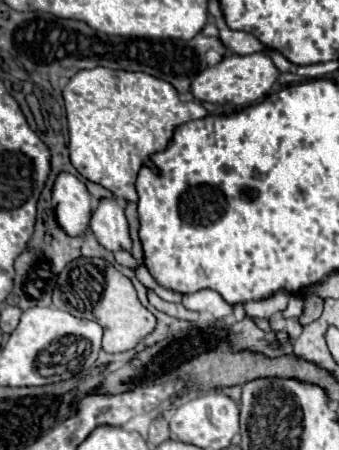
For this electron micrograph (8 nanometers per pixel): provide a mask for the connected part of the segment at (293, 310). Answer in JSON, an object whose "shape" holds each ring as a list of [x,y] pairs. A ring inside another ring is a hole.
{"shape":[[[290,296],[288,308],[282,312],[284,318],[298,318],[302,314],[302,298],[300,296]]]}

